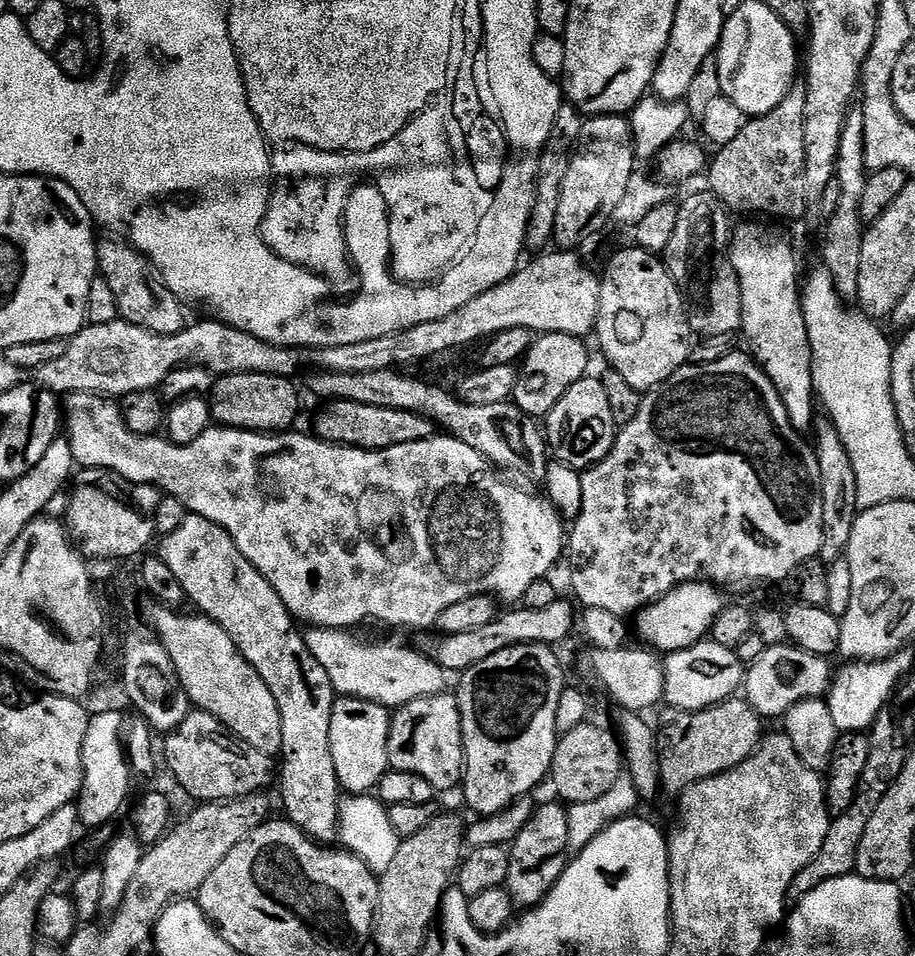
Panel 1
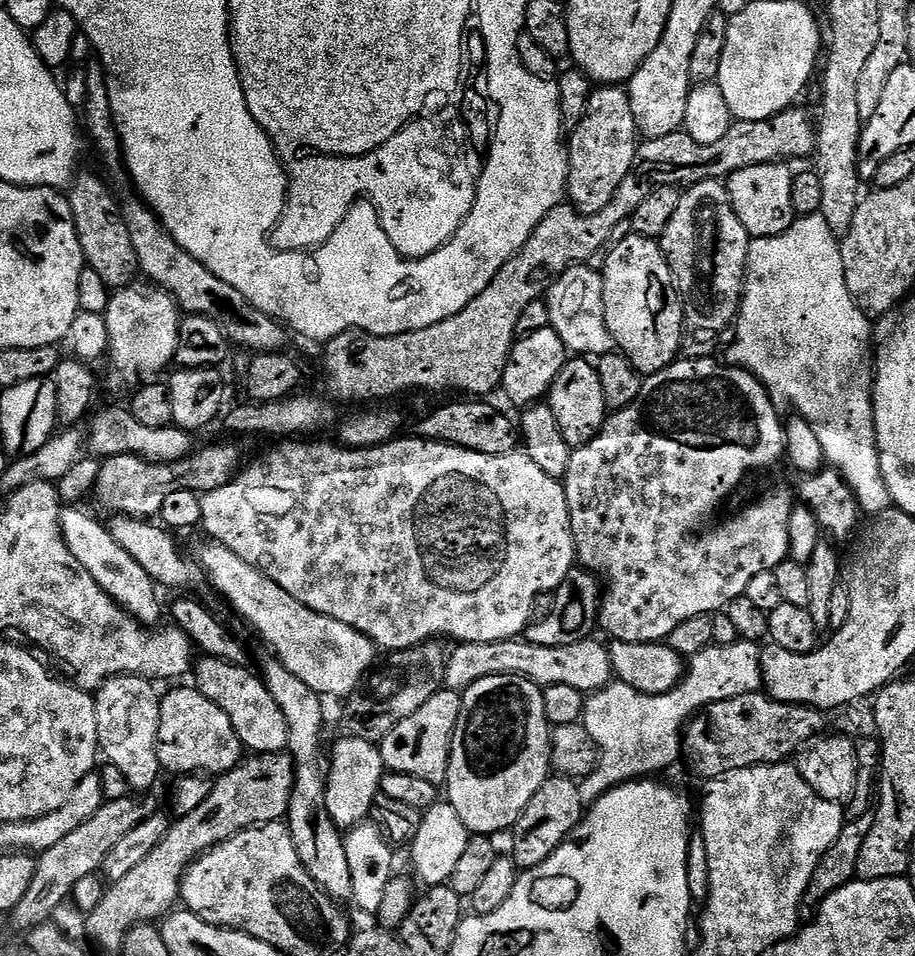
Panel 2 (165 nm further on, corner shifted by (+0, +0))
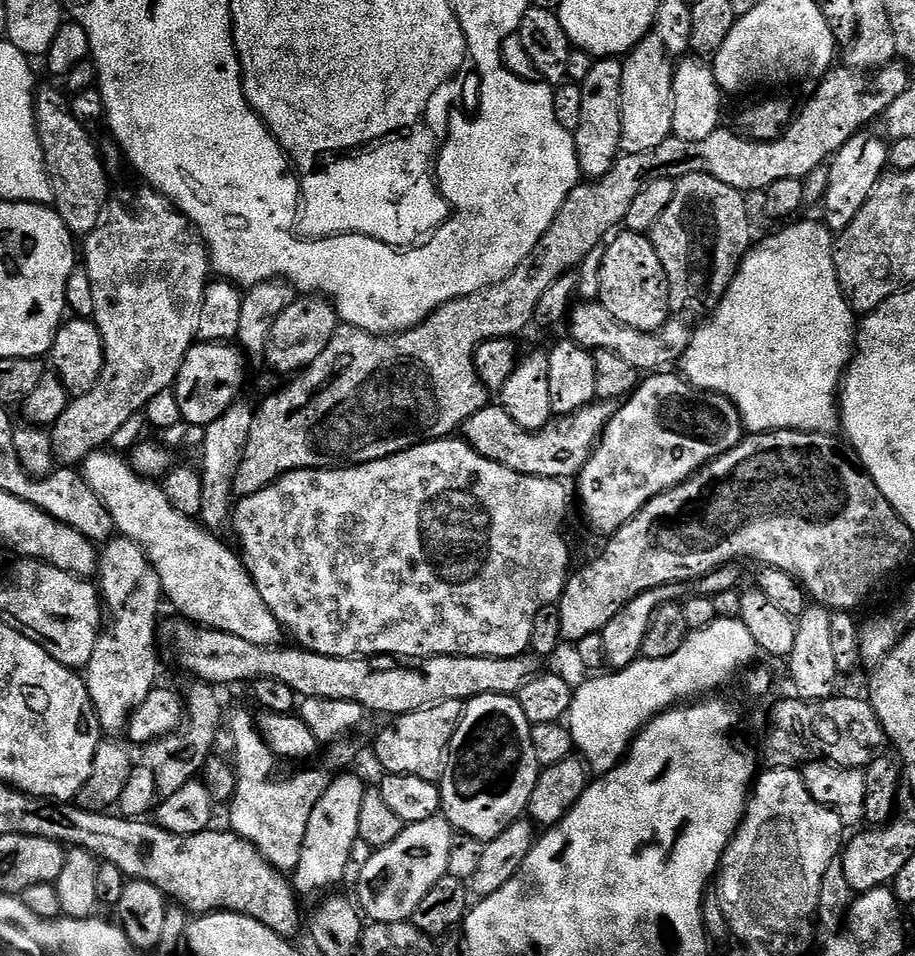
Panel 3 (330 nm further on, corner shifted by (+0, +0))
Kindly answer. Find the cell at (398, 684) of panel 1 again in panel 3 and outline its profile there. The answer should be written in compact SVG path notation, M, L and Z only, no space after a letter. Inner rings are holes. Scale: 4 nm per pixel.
M112 450L91 452L84 459L83 477L110 512L115 531L142 546L159 575L167 601L169 598L182 615L192 619L189 621L203 627L234 634L255 645L279 645L283 628L254 586L243 559L203 523L174 510L155 479L139 476L125 457L123 460L118 453L108 451Z

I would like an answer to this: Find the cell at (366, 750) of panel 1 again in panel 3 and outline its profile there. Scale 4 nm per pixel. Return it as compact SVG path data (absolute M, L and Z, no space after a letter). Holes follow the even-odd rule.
M340 774L329 779L326 794L318 798L318 806L314 806L314 814L310 814L302 858L294 873L294 887L297 893L324 894L335 889L332 887L344 879L346 866L351 861L351 848L356 840L360 839L358 817L362 814L362 798L366 791L366 785L358 777L348 775L352 774Z

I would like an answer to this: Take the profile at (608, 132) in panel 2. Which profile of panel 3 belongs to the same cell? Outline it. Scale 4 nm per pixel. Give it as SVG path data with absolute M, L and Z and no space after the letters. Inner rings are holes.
M616 58L595 61L584 80L579 81L580 121L574 127L576 157L580 163L581 177L589 181L600 180L616 165L622 153L622 74L624 65Z

